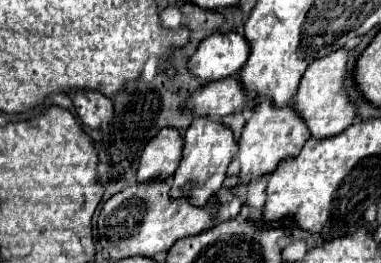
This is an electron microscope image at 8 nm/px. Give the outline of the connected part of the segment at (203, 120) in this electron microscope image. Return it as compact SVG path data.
M196 115L192 125L184 133L184 155L174 173L174 185L170 191L172 197L182 197L182 185L186 181L196 181L196 187L192 187L188 195L194 205L204 205L206 199L220 189L226 177L226 169L236 153L238 153L238 141L230 127L226 127L220 119L208 115Z

